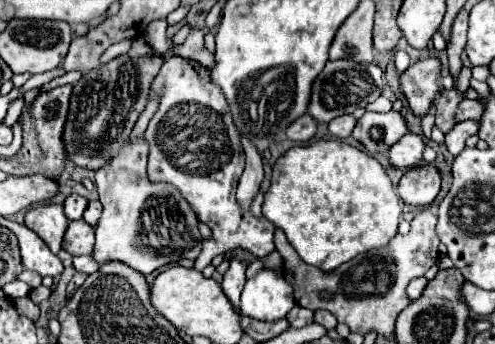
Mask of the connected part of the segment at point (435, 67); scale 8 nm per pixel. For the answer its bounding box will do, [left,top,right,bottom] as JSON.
[401,57,441,119]

